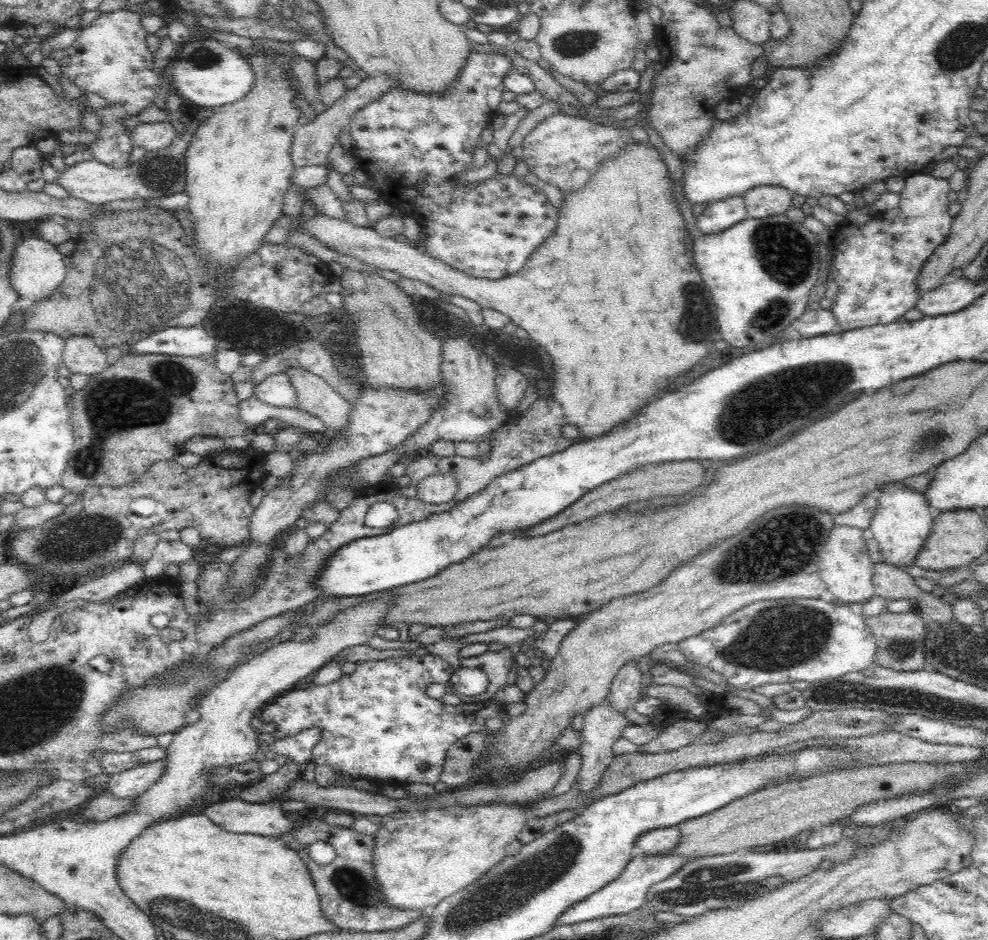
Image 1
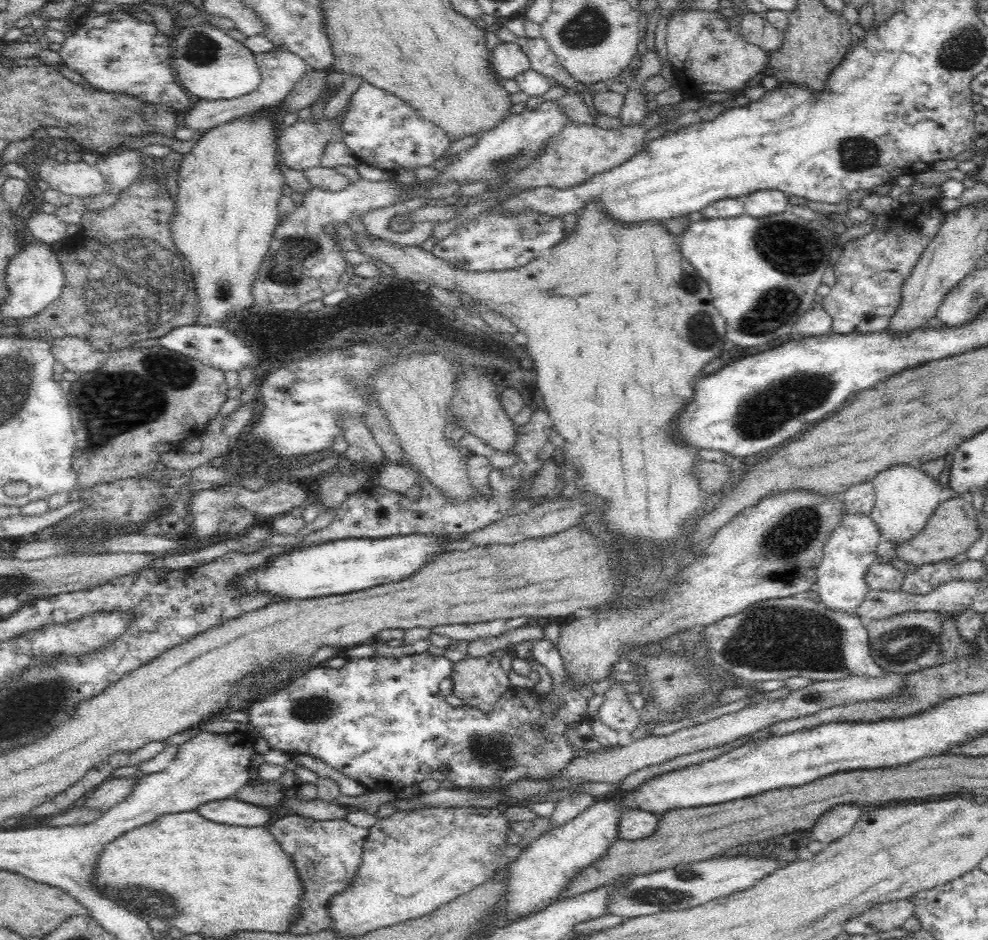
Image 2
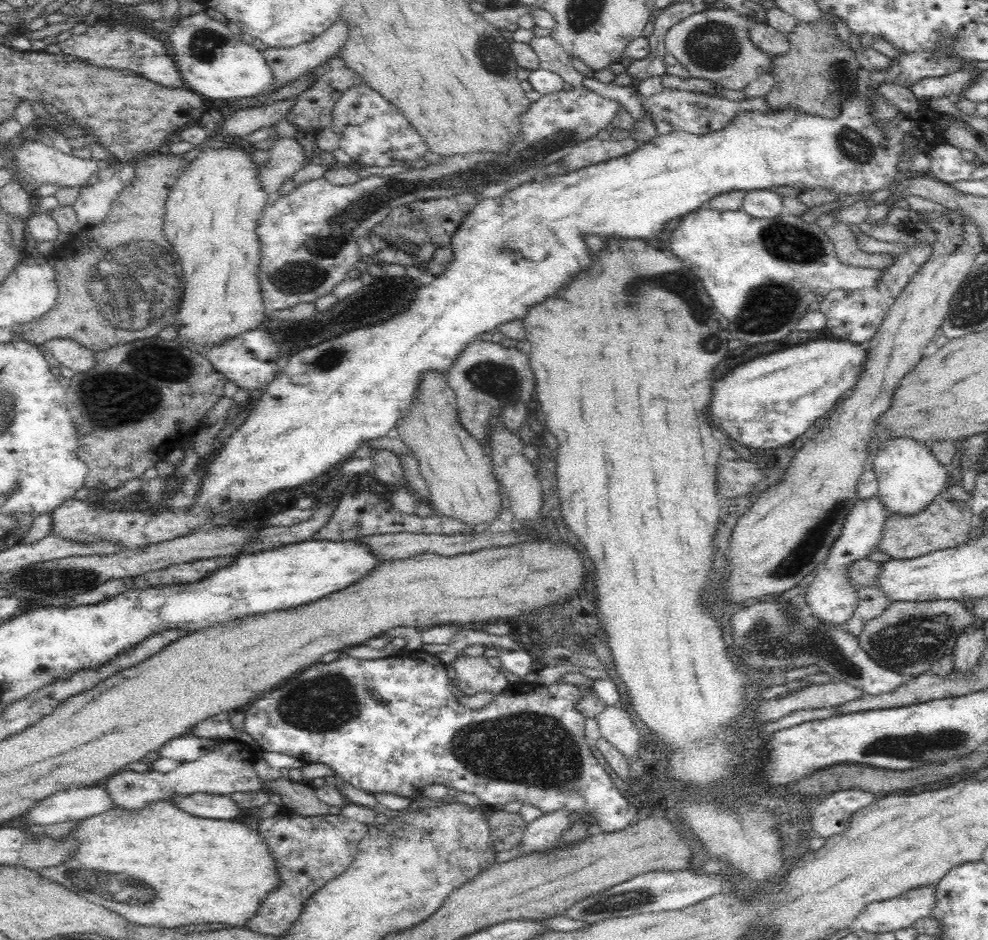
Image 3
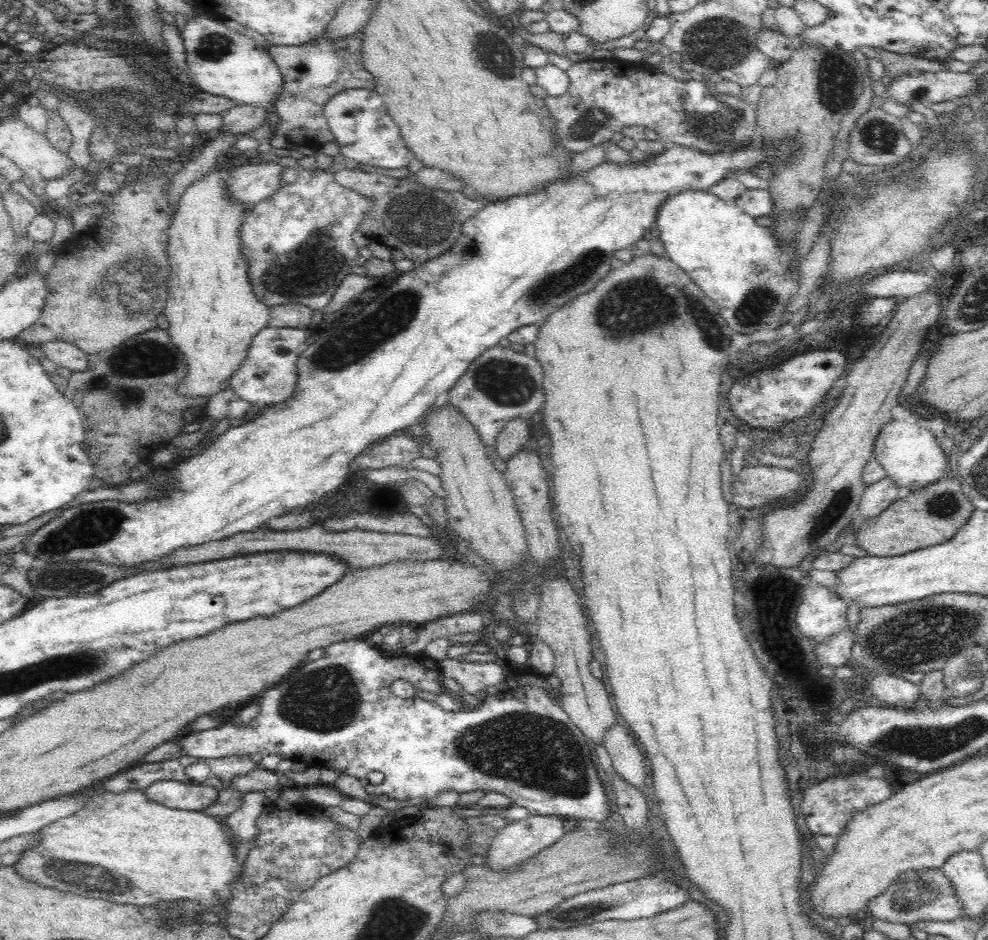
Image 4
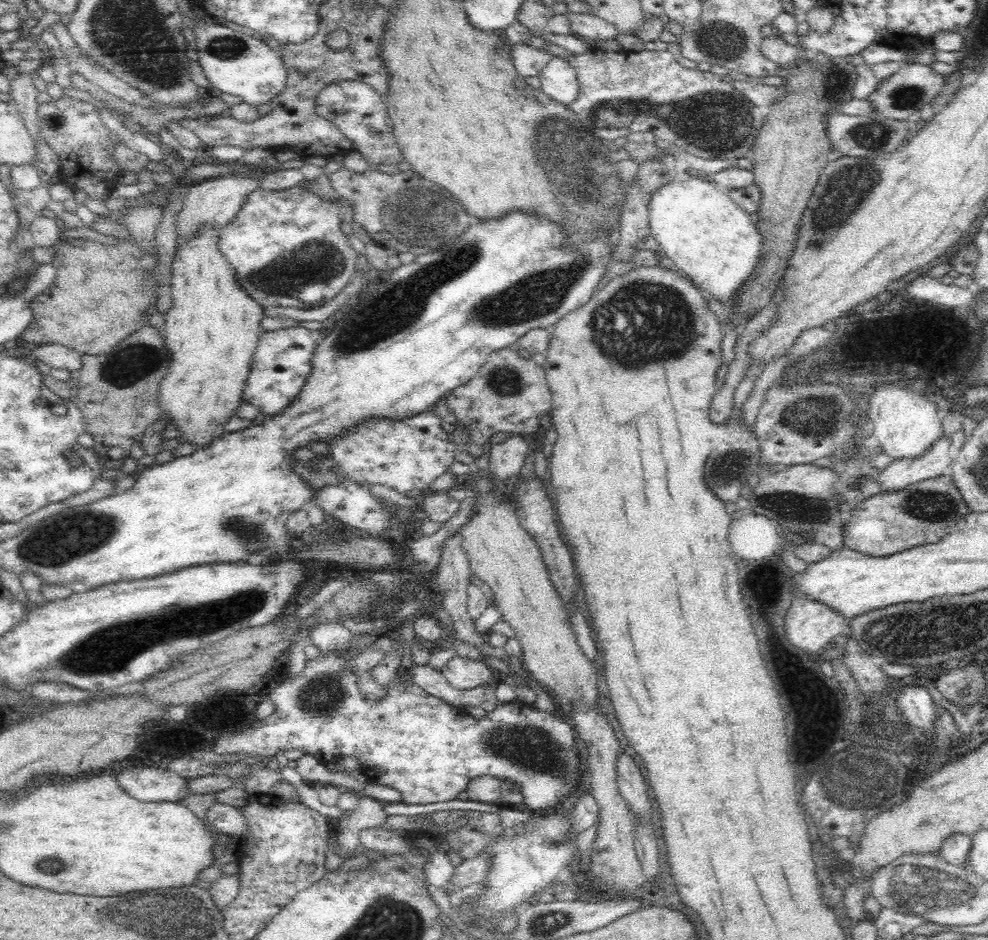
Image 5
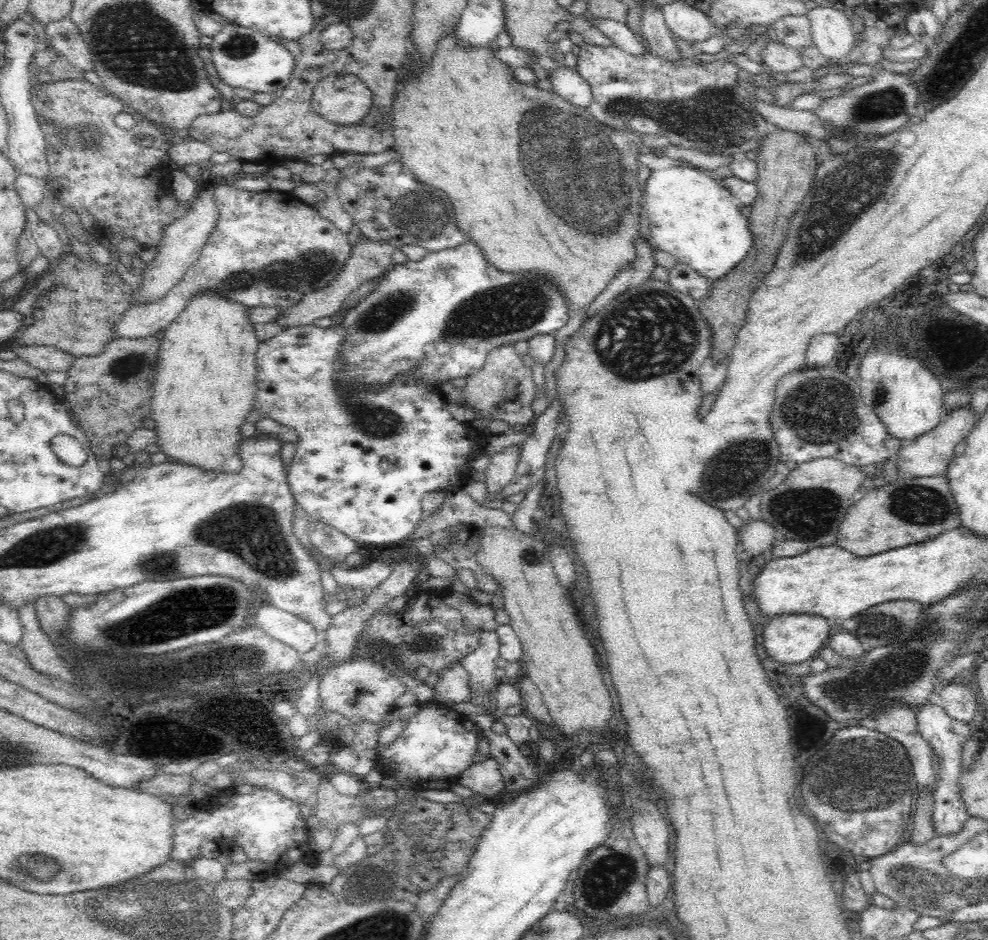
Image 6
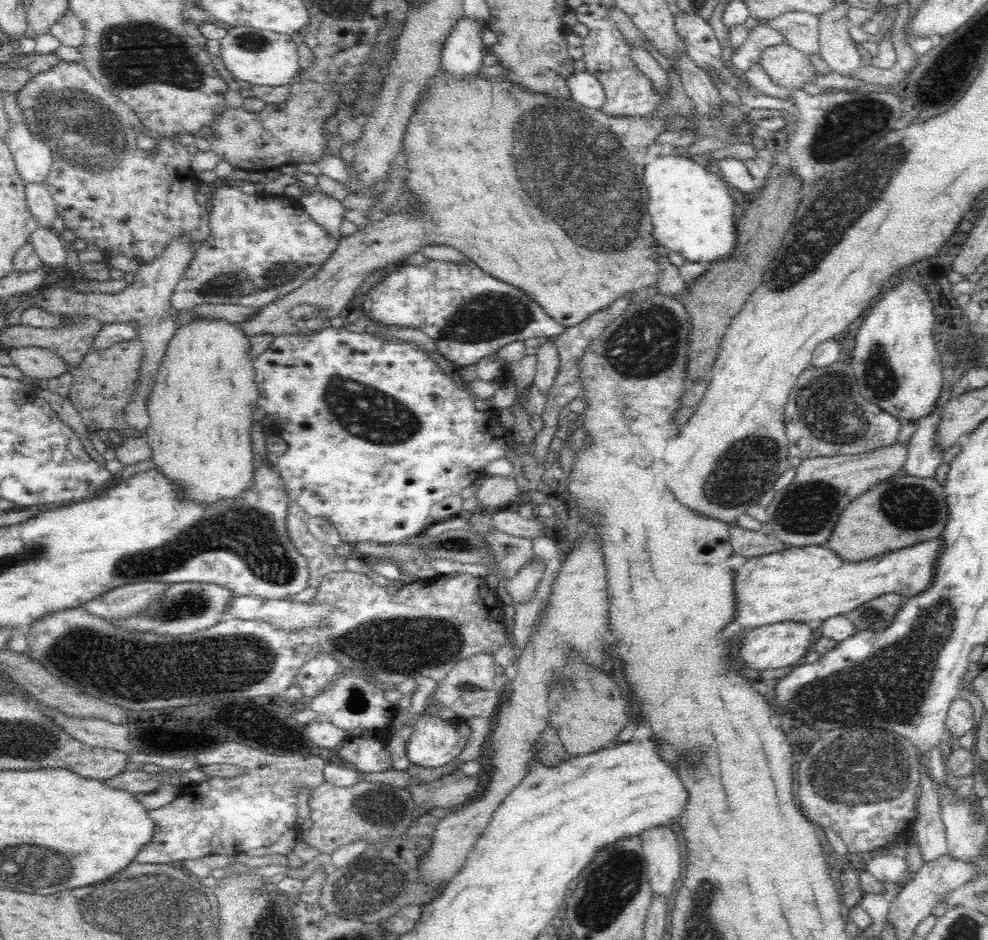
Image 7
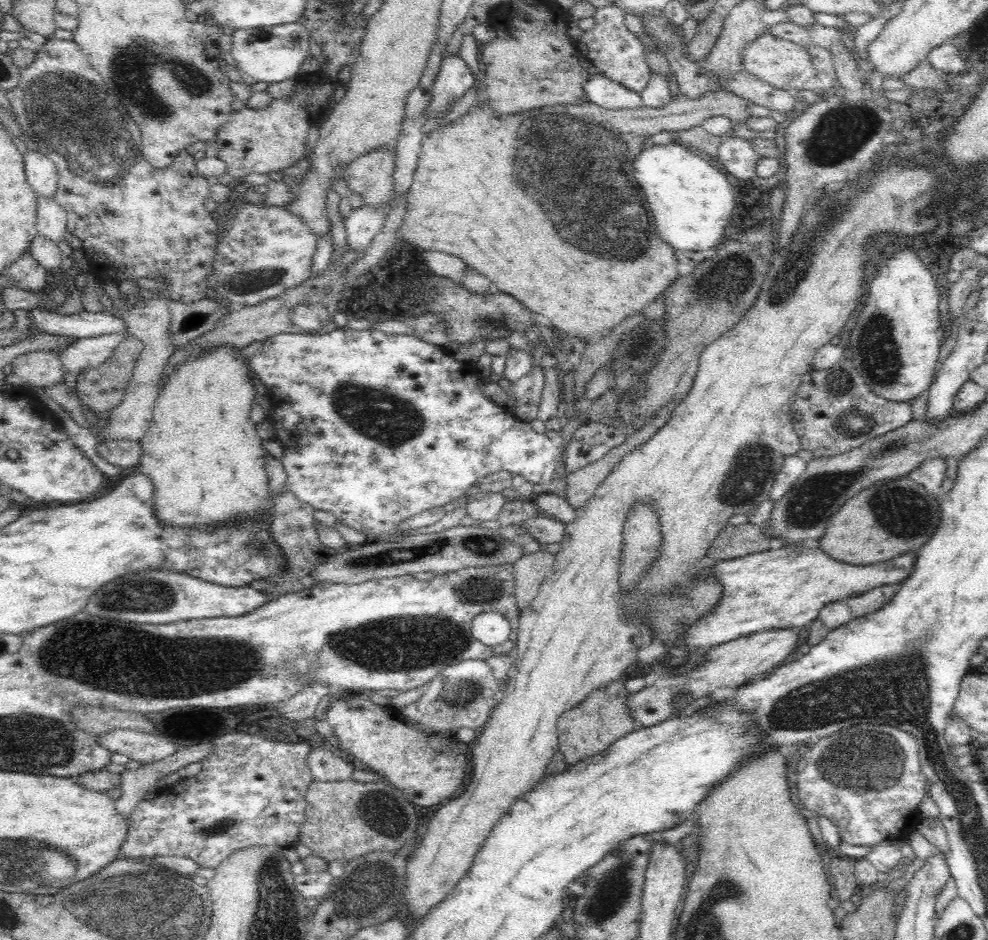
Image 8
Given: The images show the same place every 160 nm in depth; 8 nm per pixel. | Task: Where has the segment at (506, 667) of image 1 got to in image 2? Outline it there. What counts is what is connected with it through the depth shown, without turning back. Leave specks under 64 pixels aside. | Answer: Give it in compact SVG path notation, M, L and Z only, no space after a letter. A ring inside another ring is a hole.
M468 656L455 662L452 670L453 694L484 713L494 708L501 694L512 690L508 675L494 657Z

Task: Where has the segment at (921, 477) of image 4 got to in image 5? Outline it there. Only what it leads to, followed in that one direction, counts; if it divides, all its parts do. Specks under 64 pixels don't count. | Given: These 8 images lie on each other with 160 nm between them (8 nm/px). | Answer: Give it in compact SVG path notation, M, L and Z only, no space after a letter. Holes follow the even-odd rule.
M895 384L877 385L867 400L870 428L878 439L880 448L892 458L916 458L943 434L939 407L926 393L911 387Z

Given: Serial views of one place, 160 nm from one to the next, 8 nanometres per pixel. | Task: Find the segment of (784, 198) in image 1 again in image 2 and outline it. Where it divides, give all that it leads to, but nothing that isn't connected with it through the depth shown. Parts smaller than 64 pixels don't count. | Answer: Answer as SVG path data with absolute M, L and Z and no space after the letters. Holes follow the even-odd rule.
M757 190L740 197L746 215L764 218L789 209L788 195L781 190Z

